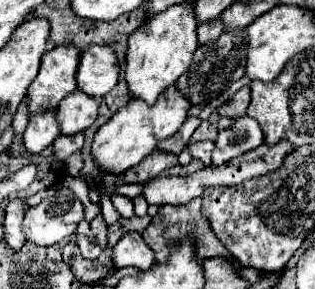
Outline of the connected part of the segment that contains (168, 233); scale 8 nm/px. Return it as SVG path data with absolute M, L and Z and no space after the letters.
M197 197L195 201L189 201L187 205L161 205L159 213L153 217L151 225L143 231L143 239L153 249L157 263L163 263L163 259L167 259L167 255L169 255L167 243L171 239L181 239L181 237L189 237L189 235L191 235L193 241L197 241L197 257L201 261L209 259L209 257L217 257L217 255L233 259L231 253L227 253L227 249L223 247L223 243L211 231L211 225L209 225L207 217L201 213L201 197Z

